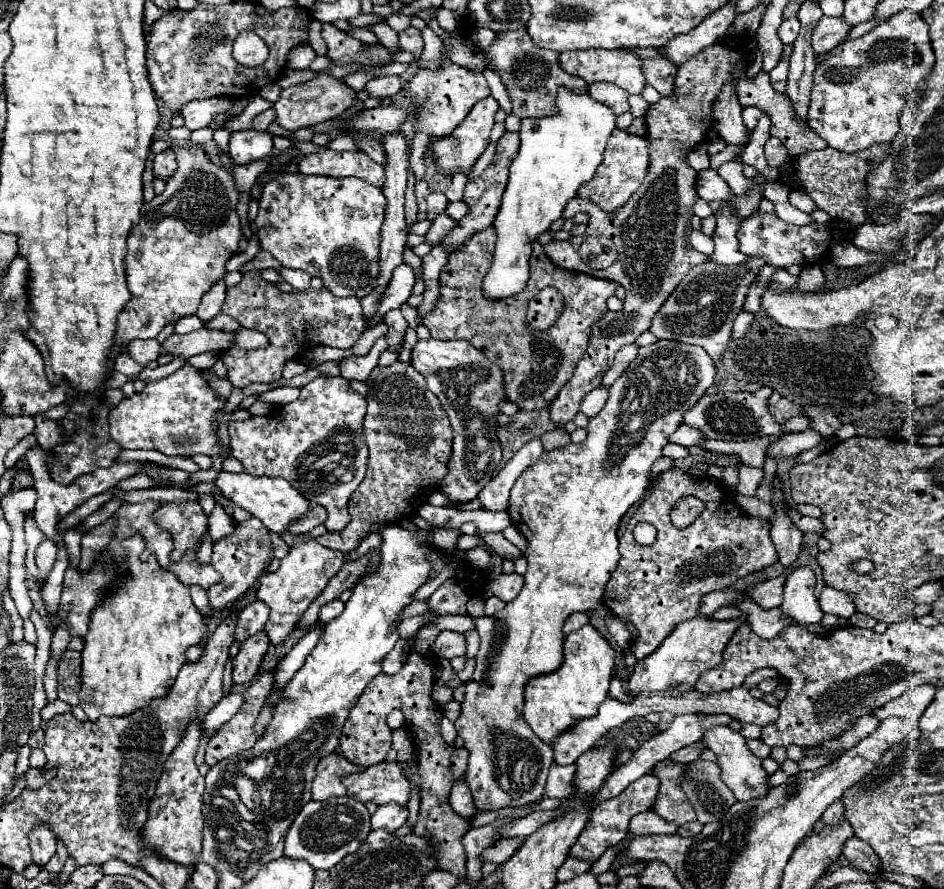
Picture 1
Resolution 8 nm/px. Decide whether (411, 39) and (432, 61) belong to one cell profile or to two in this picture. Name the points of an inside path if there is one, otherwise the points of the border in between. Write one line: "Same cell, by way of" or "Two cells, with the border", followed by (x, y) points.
Two cells, with the border (417, 60), (422, 56), (422, 53), (424, 52), (425, 43), (421, 32)

